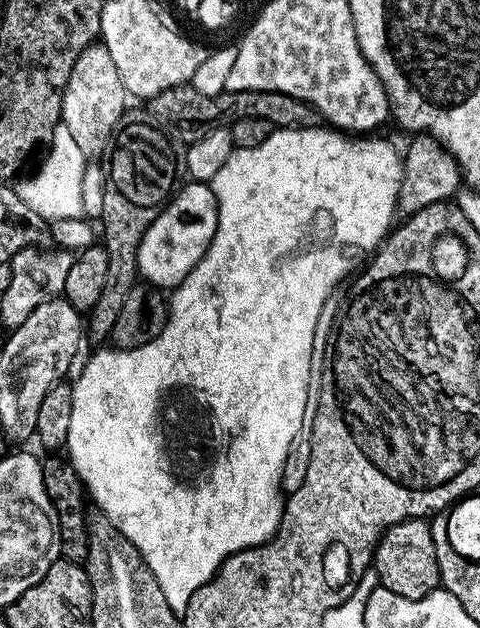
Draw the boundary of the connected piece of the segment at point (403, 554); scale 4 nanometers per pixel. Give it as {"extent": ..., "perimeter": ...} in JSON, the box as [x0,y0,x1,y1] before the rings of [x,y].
{"extent":[373,517,440,601],"perimeter":[[[413,517],[410,521],[399,521],[395,525],[390,525],[375,546],[373,568],[379,576],[382,588],[393,591],[405,599],[416,601],[440,588],[437,551],[433,547],[430,524],[424,518]]]}

